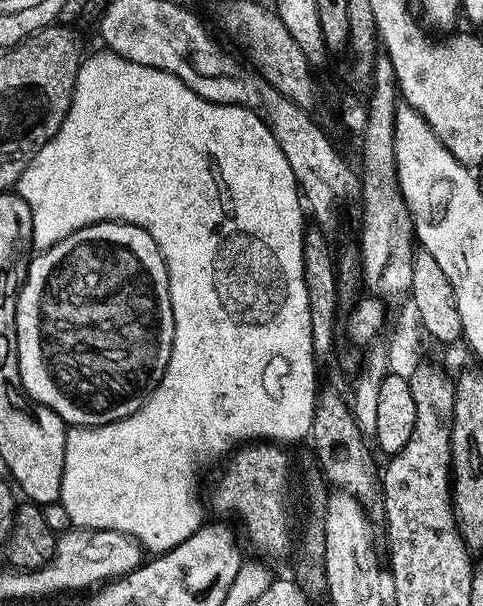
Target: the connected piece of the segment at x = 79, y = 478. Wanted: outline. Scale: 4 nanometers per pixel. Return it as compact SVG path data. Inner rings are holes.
M111 51L101 52L91 57L89 54L83 60L78 69L74 98L66 118L62 120L56 136L37 150L25 171L19 174L16 191L32 211L33 243L37 250L54 246L57 241L85 225L97 225L99 221L120 221L138 225L150 232L166 261L170 302L174 312L174 342L168 367L158 386L135 413L129 413L118 421L109 421L107 425L67 428L60 498L60 505L66 508L67 515L74 520L72 522L81 522L78 520L83 517L86 520L83 522L95 529L119 529L122 533L131 533L149 552L151 549L151 554L157 555L168 553L184 543L203 524L202 509L194 494L194 472L198 469L202 453L210 457L224 457L235 447L259 439L270 443L287 443L293 437L306 439L311 436L320 380L313 359L312 319L309 317L308 288L305 287L304 279L304 239L307 226L302 225L304 201L300 196L298 180L288 167L288 159L284 159L284 151L280 151L280 143L276 143L272 131L254 110L245 109L243 105L223 105L221 101L209 101L194 93L179 77L174 77L168 71L129 61Z

